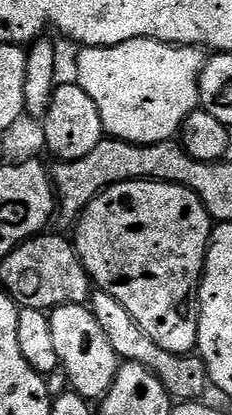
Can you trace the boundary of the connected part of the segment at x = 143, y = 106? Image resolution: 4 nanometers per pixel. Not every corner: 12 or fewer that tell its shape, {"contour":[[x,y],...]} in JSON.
{"contour":[[198,46],[80,49],[77,84],[121,142],[170,142],[199,106]]}

